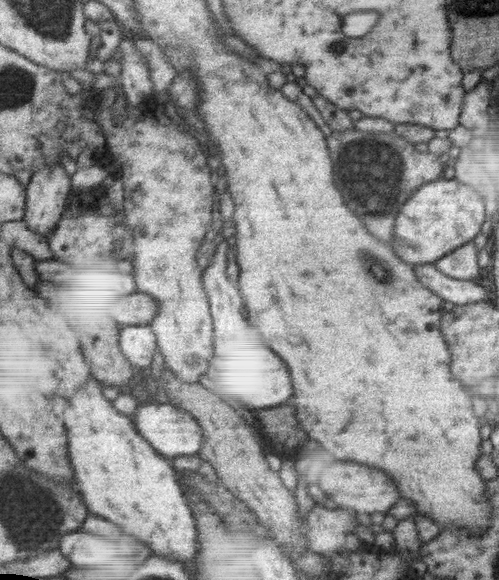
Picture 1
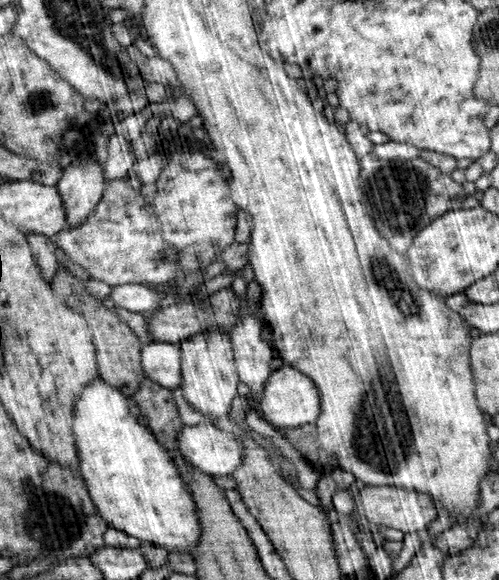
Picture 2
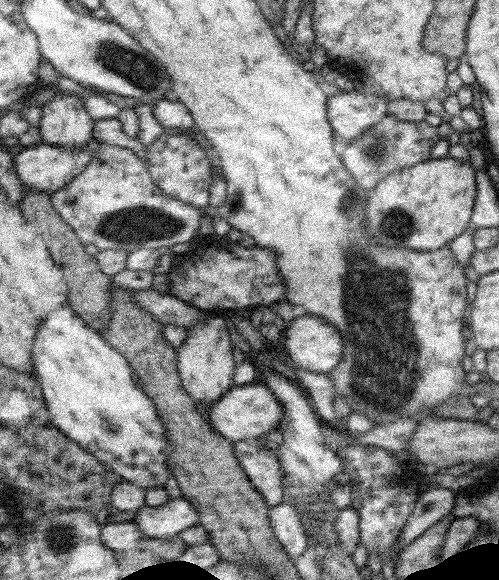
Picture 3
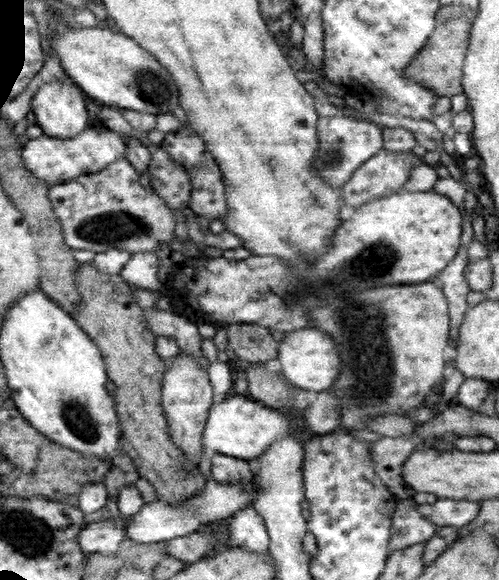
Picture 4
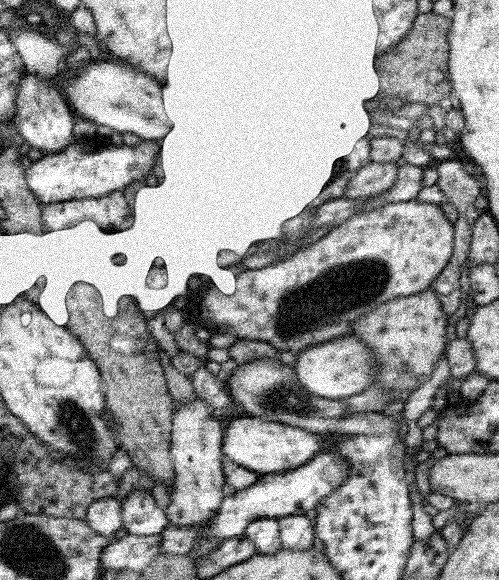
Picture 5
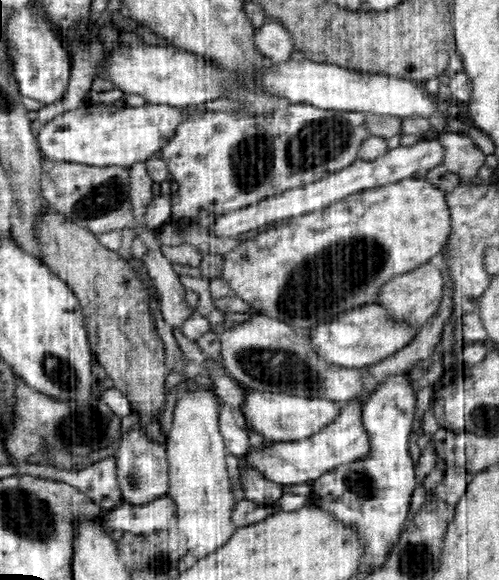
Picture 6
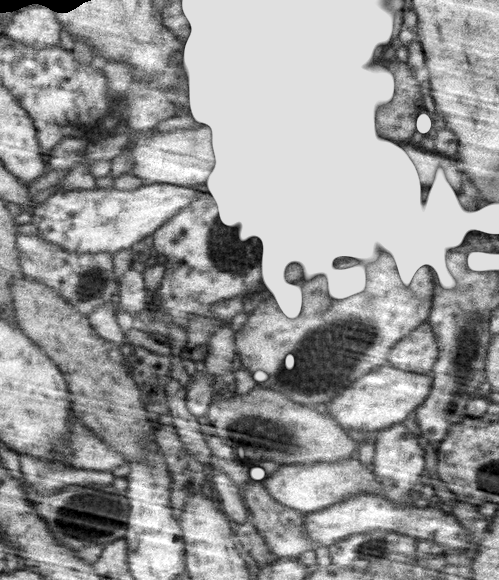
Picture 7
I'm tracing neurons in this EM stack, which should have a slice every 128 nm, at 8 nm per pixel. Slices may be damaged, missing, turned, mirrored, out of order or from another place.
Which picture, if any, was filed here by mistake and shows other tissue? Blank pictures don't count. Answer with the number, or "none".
none

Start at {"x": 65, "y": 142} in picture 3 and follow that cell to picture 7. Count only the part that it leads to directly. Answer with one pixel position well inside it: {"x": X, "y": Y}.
{"x": 10, "y": 129}

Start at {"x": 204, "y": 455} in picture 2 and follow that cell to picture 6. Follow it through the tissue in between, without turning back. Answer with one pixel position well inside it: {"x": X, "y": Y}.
{"x": 287, "y": 419}

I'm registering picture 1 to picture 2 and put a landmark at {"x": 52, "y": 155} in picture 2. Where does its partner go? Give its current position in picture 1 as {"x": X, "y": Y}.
{"x": 23, "y": 140}

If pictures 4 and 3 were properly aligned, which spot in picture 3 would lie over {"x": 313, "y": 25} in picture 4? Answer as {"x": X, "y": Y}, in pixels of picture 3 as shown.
{"x": 308, "y": 5}

